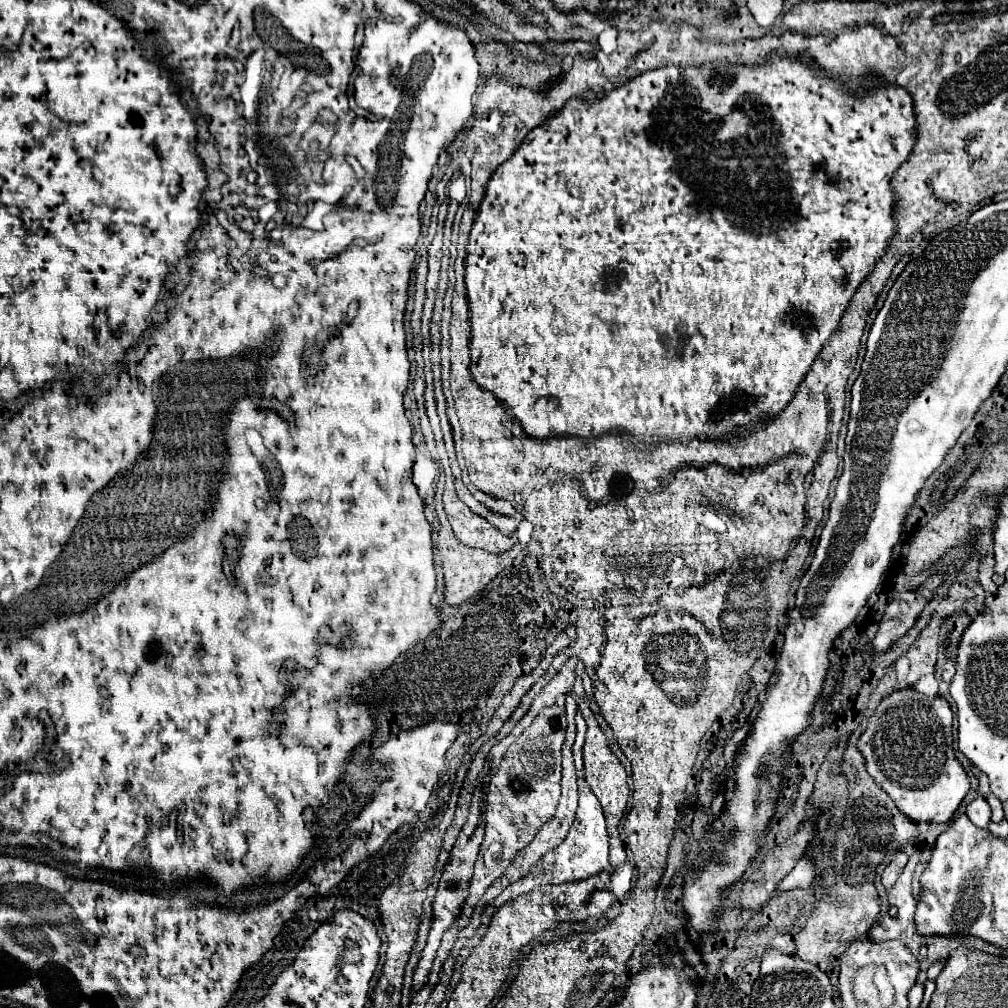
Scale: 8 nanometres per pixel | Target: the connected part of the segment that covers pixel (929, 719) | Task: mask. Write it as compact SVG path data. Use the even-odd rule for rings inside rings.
M900 689L884 697L876 713L868 719L866 731L858 739L858 749L866 759L870 777L894 799L898 809L912 821L948 823L970 791L970 781L952 747L952 709L944 697L926 697L916 689Z

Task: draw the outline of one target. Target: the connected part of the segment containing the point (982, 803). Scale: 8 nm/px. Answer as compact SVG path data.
M976 797L972 803L968 803L966 815L974 825L988 827L988 823L990 823L990 805L988 805L988 801L984 797Z

